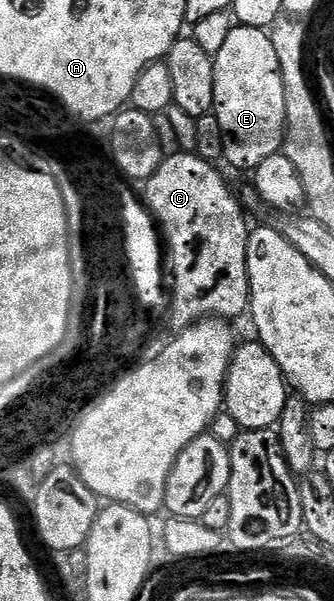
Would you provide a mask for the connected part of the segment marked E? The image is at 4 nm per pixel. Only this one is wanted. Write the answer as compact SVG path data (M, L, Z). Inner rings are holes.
M235 26L223 50L213 57L215 66L215 102L212 115L219 118L225 135L224 159L229 160L233 168L255 170L269 156L276 156L282 151L285 142L285 91L283 78L279 70L279 57L275 55L275 46L269 32L263 28Z

